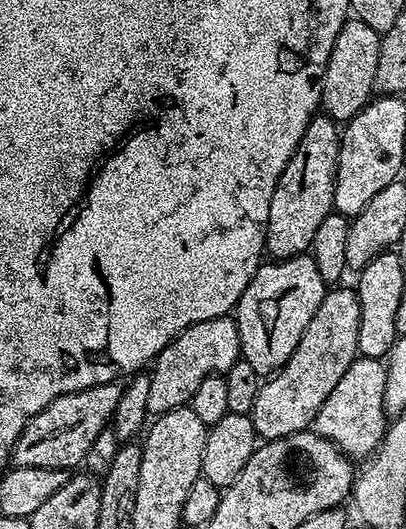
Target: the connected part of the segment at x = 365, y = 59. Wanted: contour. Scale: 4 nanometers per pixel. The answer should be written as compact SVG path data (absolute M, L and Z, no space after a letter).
M348 19L337 31L329 63L322 77L322 112L337 123L346 123L356 117L372 98L375 72L379 61L381 34L373 31L369 23Z

